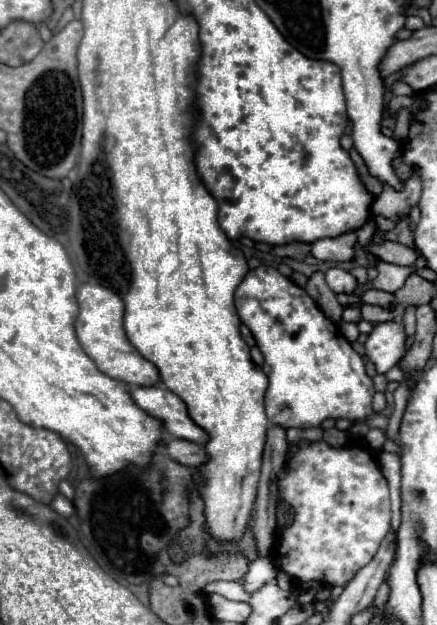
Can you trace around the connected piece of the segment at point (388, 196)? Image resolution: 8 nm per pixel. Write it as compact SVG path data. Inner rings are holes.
M411 177L403 189L393 189L383 183L383 193L373 203L373 215L383 215L387 219L399 221L409 215L409 211L417 205L421 197L421 179Z

